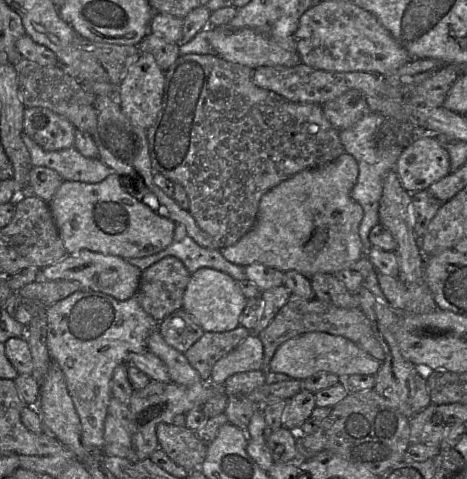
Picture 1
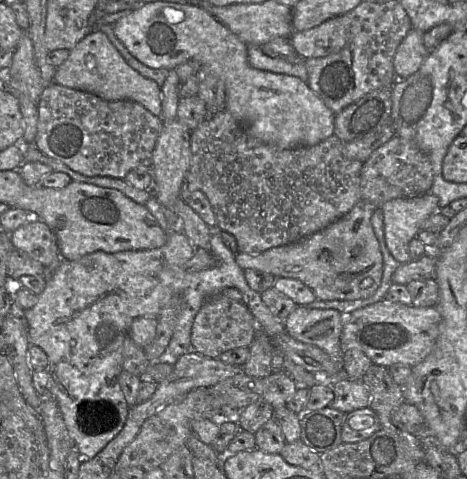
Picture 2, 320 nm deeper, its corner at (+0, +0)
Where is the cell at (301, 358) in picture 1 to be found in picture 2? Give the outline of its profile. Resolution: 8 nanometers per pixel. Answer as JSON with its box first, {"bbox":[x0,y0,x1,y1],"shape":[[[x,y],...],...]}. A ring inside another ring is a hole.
{"bbox":[284,305,346,362],"shape":[[[297,305],[284,320],[286,332],[295,340],[312,344],[343,362],[341,332],[346,315],[335,309]]]}

